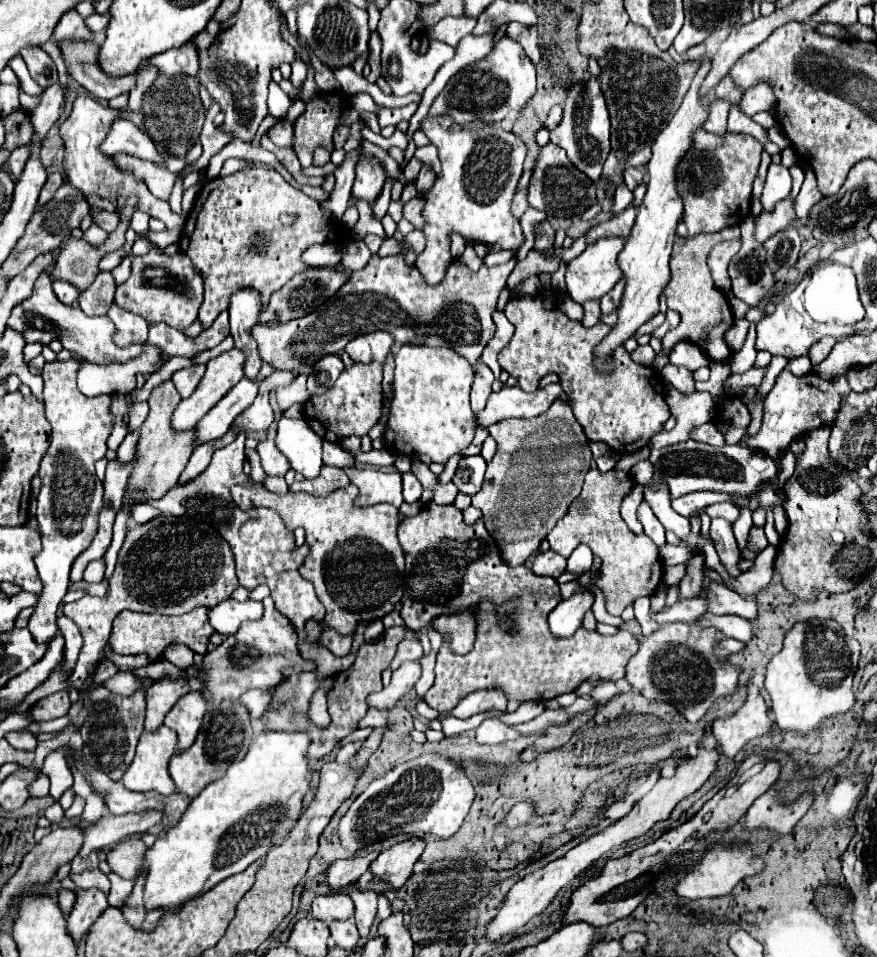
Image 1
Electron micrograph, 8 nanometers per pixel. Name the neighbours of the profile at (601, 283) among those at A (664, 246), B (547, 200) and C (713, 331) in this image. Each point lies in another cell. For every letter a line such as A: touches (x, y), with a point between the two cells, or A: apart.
A: touches (617, 258)
B: apart
C: apart

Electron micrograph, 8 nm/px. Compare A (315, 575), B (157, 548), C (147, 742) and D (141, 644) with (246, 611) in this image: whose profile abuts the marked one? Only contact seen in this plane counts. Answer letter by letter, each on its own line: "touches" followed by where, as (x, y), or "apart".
A: apart
B: touches (220, 602)
C: apart
D: touches (209, 620)

